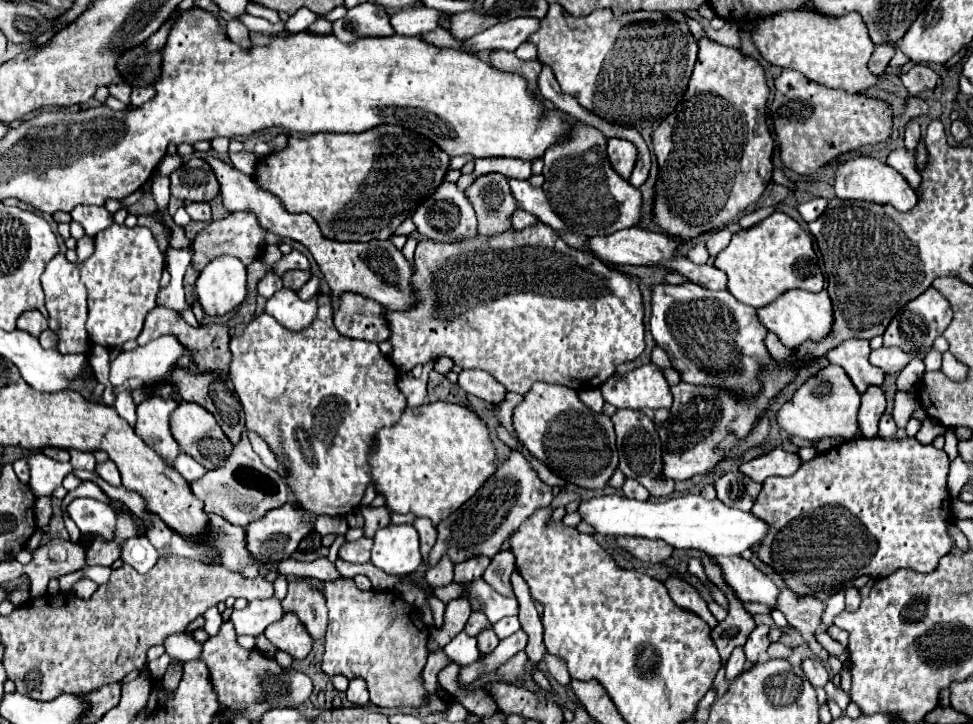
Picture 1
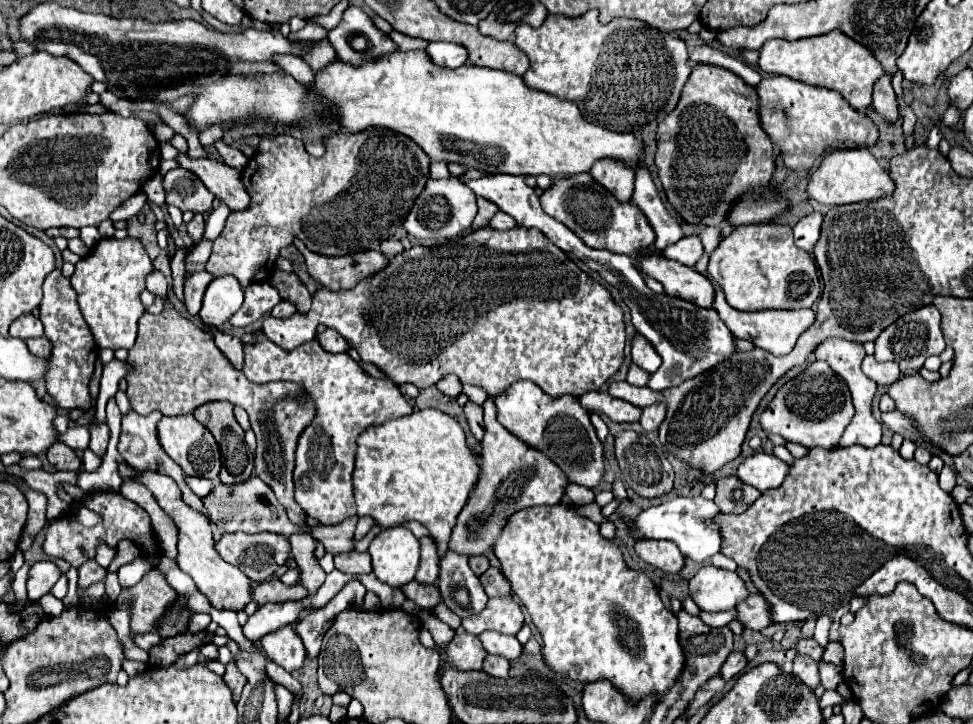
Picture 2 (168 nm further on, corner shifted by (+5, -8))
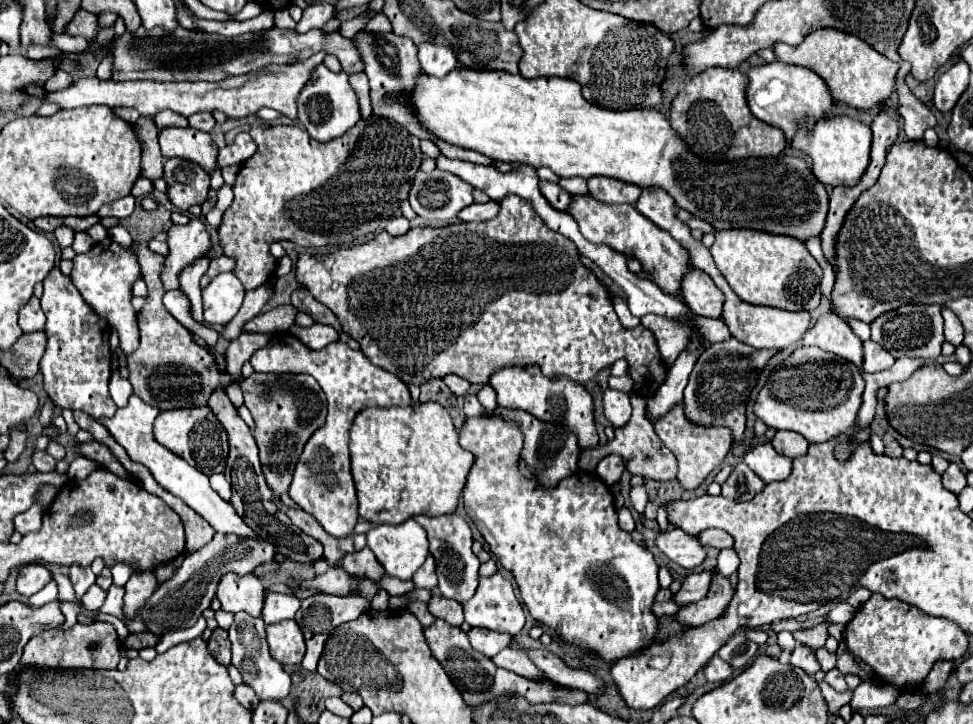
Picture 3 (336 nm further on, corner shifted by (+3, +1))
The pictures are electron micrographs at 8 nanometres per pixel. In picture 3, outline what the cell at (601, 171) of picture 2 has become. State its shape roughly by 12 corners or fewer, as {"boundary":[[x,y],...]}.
{"boundary":[[609,179],[587,181],[591,197],[613,205],[635,205],[641,187]]}

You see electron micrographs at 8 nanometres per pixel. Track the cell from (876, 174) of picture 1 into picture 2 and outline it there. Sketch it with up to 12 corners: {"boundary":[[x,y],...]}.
{"boundary":[[837,150],[807,192],[827,206],[893,196],[893,180],[867,150]]}

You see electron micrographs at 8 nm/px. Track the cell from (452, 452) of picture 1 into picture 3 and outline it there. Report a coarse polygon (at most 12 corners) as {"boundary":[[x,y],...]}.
{"boundary":[[437,403],[349,429],[361,519],[449,515],[473,453]]}

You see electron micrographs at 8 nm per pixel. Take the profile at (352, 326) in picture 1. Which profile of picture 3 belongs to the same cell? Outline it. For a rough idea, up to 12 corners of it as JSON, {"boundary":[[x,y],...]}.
{"boundary":[[293,325],[289,333],[315,351],[339,339],[331,325]]}

